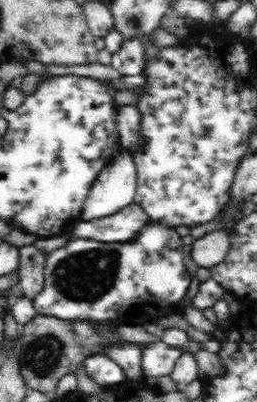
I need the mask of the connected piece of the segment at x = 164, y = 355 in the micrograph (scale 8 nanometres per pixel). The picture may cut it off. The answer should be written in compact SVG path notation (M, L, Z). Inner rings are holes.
M164 342L147 343L142 352L144 377L170 377L181 349L172 348Z

